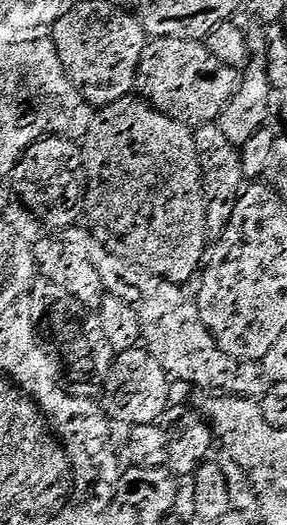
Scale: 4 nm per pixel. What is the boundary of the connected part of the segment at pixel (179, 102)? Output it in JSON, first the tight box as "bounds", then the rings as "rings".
{"bounds":[136,38,238,130],"rings":[[[153,38],[146,43],[143,58],[137,67],[136,91],[150,108],[155,108],[167,118],[196,130],[202,124],[212,124],[221,115],[227,102],[237,92],[238,69],[227,66],[207,50],[200,40],[183,38]]]}

